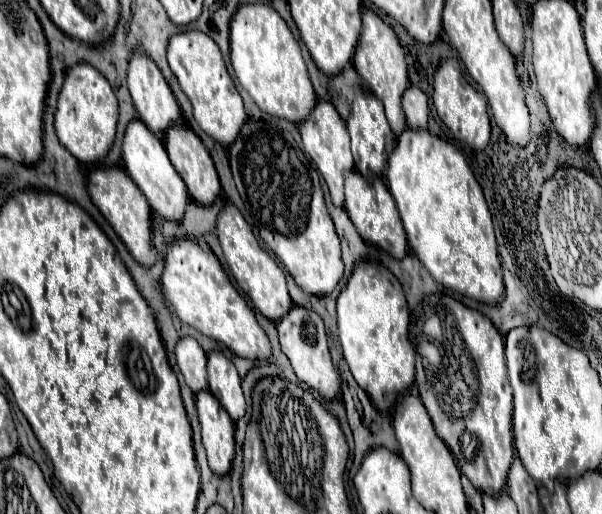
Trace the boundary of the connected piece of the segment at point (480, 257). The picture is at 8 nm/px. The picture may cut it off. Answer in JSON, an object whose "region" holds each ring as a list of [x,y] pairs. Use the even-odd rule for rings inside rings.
{"region":[[[405,130],[387,156],[385,178],[397,202],[409,246],[429,274],[463,296],[497,304],[505,288],[493,220],[483,190],[463,154],[427,130]]]}

